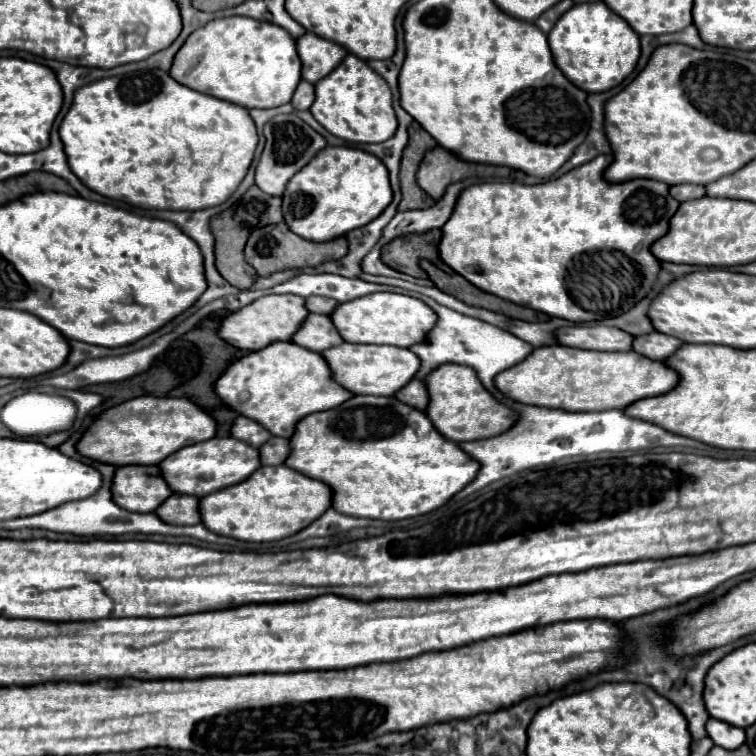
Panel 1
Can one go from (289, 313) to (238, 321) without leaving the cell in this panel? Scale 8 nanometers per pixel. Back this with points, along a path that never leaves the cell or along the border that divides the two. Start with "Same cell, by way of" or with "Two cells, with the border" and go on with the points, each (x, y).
Same cell, by way of (264, 317)

